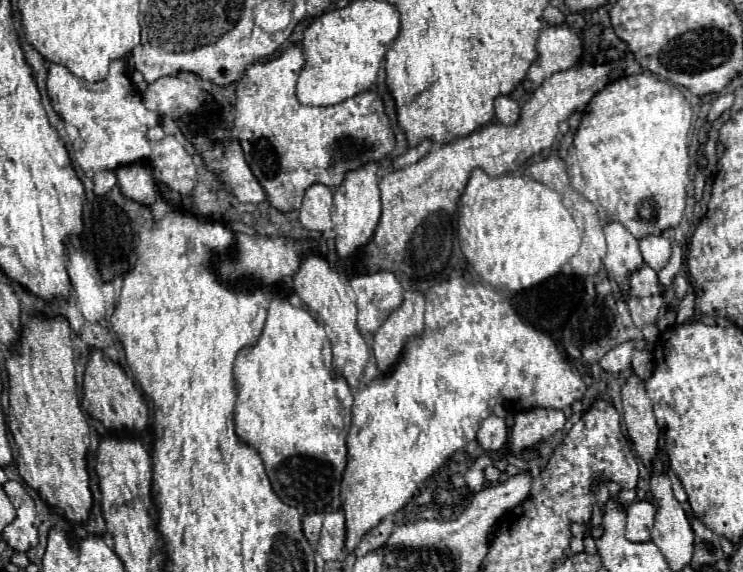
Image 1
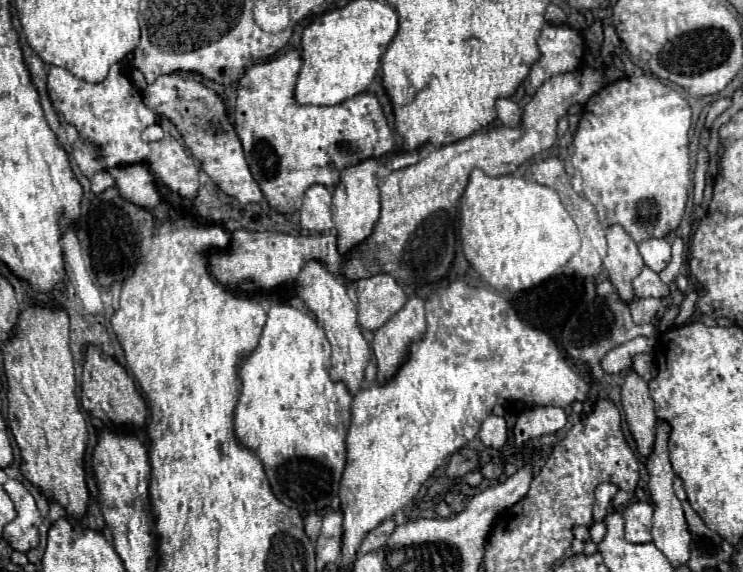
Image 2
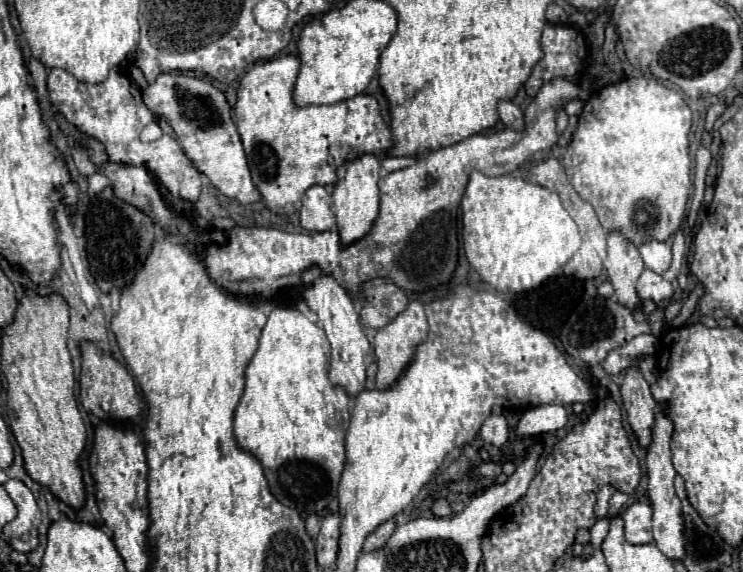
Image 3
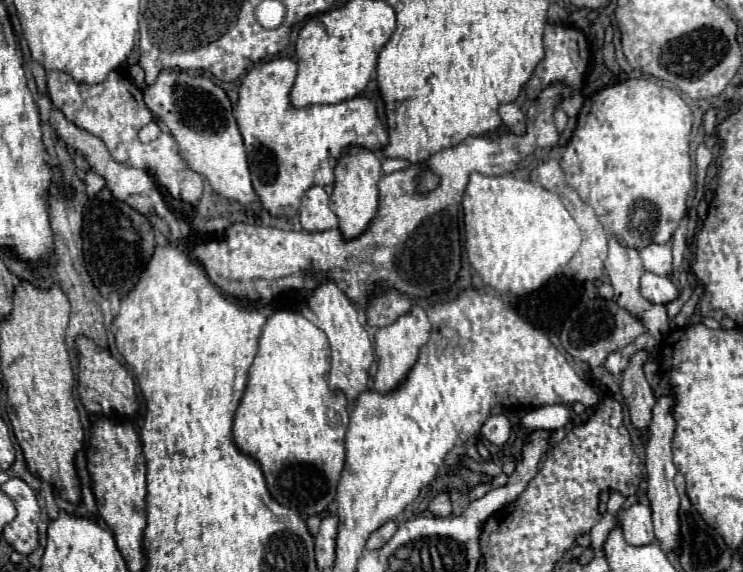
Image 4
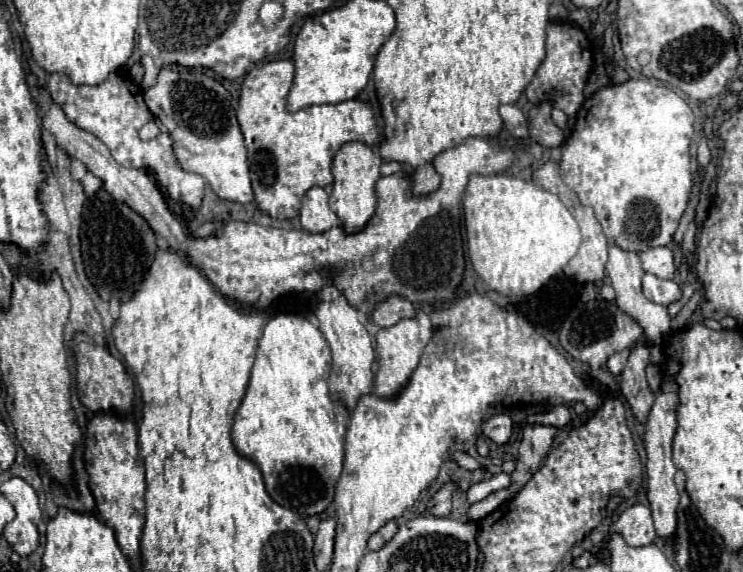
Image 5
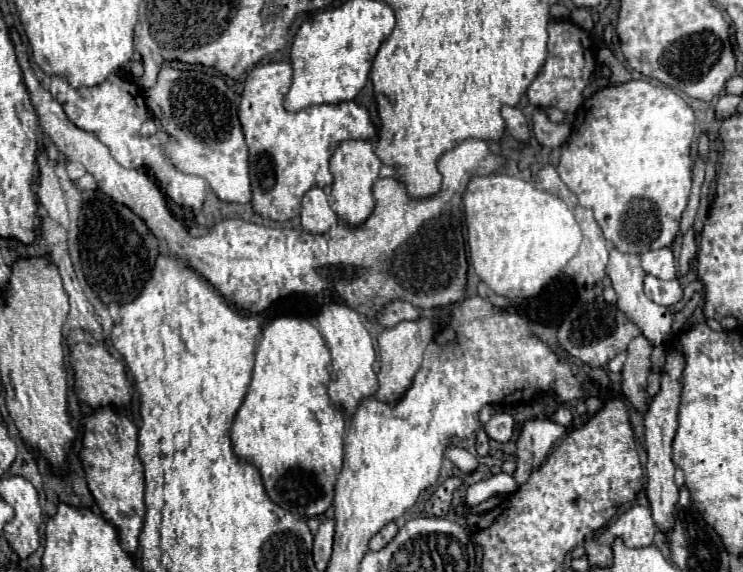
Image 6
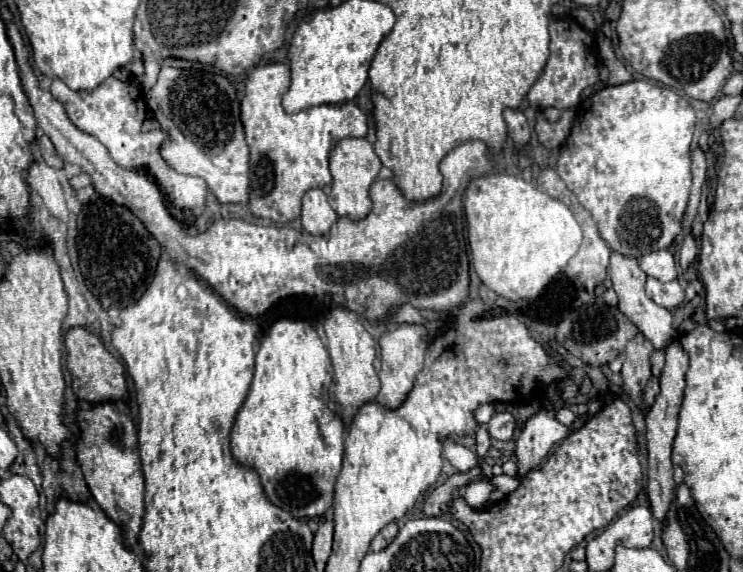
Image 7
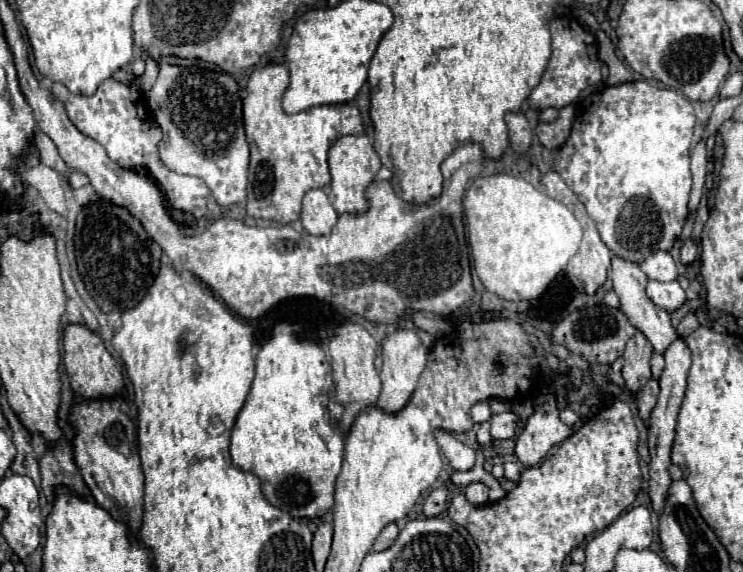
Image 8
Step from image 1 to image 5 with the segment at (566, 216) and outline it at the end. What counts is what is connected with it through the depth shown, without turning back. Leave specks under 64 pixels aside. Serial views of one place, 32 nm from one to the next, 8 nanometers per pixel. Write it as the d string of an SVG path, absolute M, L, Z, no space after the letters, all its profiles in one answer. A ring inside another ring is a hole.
M510 173L498 176L472 174L462 204L470 262L476 274L498 294L528 296L538 292L552 276L556 276L568 264L568 260L578 252L578 246L582 242L580 228L574 216L556 194L522 178L510 176Z

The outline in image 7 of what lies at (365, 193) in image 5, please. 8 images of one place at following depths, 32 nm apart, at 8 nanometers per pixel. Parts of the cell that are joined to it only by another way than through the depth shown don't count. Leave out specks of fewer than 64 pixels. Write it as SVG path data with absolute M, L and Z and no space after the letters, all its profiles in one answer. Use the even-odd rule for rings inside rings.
M344 138L340 140L334 150L330 152L330 172L332 172L332 192L330 192L330 206L338 216L348 216L350 220L362 220L372 210L370 186L382 168L380 158L376 156L368 138Z

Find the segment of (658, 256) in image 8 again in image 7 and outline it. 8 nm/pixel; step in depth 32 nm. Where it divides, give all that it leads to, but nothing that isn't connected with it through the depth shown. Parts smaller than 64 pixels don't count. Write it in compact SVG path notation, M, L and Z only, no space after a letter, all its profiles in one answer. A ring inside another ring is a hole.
M656 250L656 252L648 252L640 258L640 266L642 270L652 276L652 278L658 278L662 282L668 282L668 280L674 280L678 276L678 270L676 270L676 262L674 262L674 256L670 250Z

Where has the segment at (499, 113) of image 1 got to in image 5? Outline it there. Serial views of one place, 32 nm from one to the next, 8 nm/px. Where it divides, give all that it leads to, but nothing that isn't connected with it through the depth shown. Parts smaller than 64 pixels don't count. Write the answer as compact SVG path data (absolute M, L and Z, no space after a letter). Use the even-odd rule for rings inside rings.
M504 104L504 106L500 106L500 116L504 120L504 126L508 128L508 132L514 138L526 138L528 124L526 124L526 116L522 114L520 108L516 108L514 104Z

